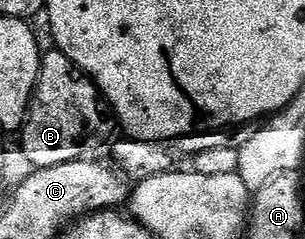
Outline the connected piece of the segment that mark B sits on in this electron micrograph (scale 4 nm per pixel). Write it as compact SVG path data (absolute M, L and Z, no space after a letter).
M51 48L48 54L46 51L39 60L37 84L21 131L23 158L28 167L36 170L53 168L57 164L69 164L78 158L94 155L94 150L112 137L112 119L109 114L107 119L106 113L108 111L99 89L75 67L73 60L69 60L69 56L62 54L58 48Z

